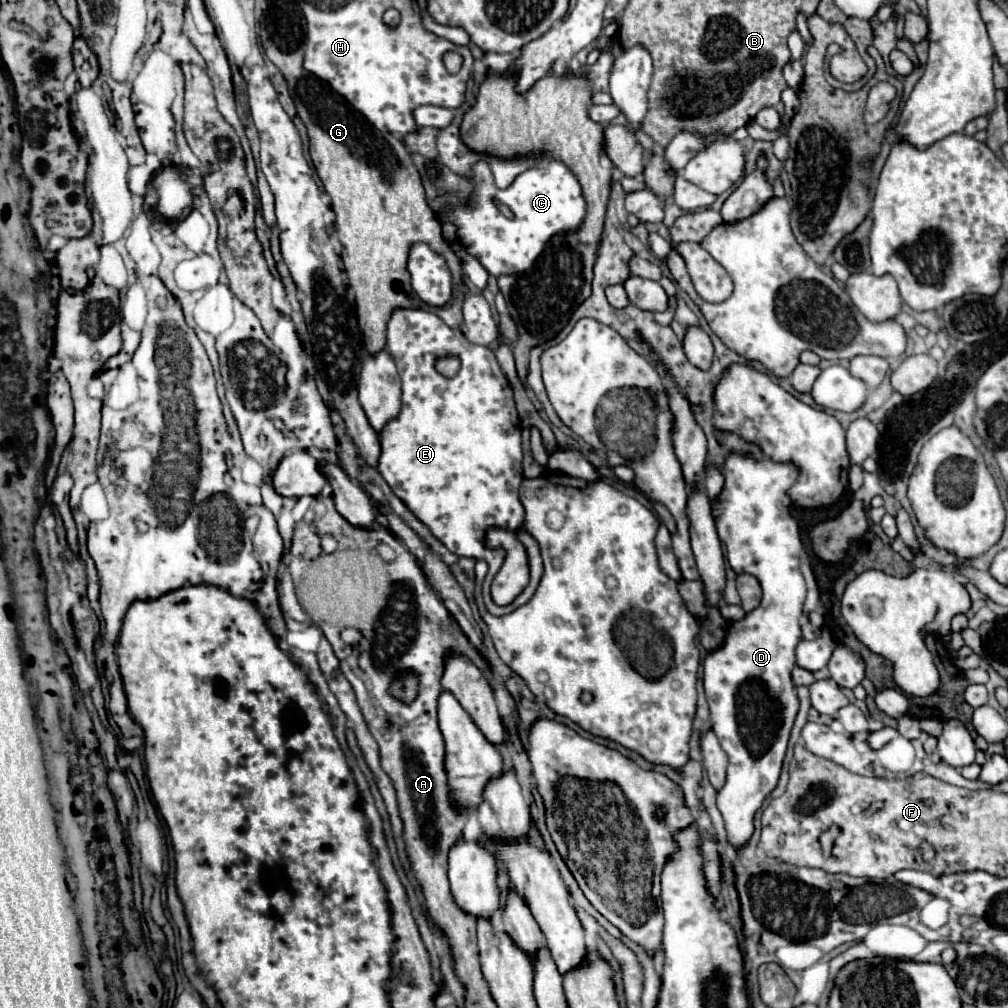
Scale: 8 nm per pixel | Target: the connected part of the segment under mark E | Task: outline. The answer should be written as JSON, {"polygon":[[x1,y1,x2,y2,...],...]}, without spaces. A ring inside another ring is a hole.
{"polygon":[[395,308,393,316,387,324,387,350,393,354,397,362,397,370,401,376,401,410,399,414,383,426,379,432,381,456,379,456,379,472,383,480,391,486,397,498,405,502,405,506,433,532,437,540,445,544,457,556,485,560,489,564,489,572,483,582,483,602,493,616,503,616,523,606,537,590,539,580,543,576,543,562,539,554,537,542,523,530,523,506,519,502,519,484,523,480,521,460,521,428,519,416,515,410,513,388,505,378,495,352,489,346,475,346,467,342,465,336,451,330,439,316,427,310,409,310],[445,356,457,356,461,360,459,374,455,378,445,378,435,370,435,362],[489,526,499,526,505,530,517,530,521,544,527,550,527,560,531,566,531,580,525,590,507,606,495,606,489,594,491,580,499,572,505,560,505,550,489,550,485,548,485,530]]}

